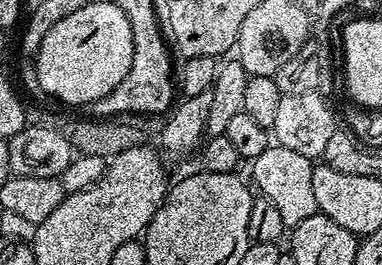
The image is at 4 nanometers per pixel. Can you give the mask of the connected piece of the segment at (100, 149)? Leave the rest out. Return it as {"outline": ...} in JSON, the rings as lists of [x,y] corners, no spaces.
{"outline":[[[29,106],[26,111],[27,126],[42,125],[46,129],[54,129],[54,133],[62,133],[66,141],[70,141],[73,152],[81,155],[102,157],[106,161],[126,149],[146,147],[159,140],[164,128],[165,116],[159,115],[107,115],[104,118],[79,117],[63,115],[60,111],[47,111],[44,107]]]}

